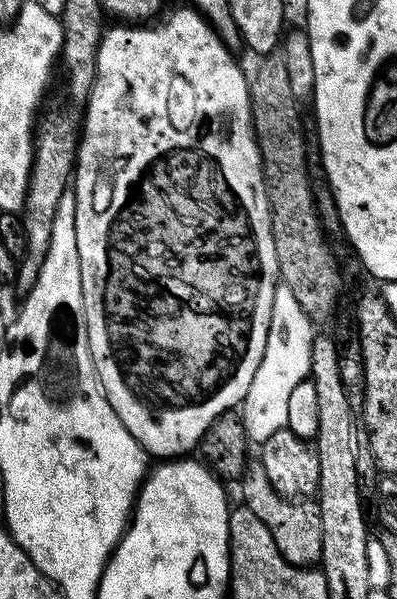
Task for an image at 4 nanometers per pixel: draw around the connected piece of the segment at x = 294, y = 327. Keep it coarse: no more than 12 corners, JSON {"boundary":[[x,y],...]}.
{"boundary":[[283,283],[240,407],[261,445],[287,426],[312,368],[313,318]]}

